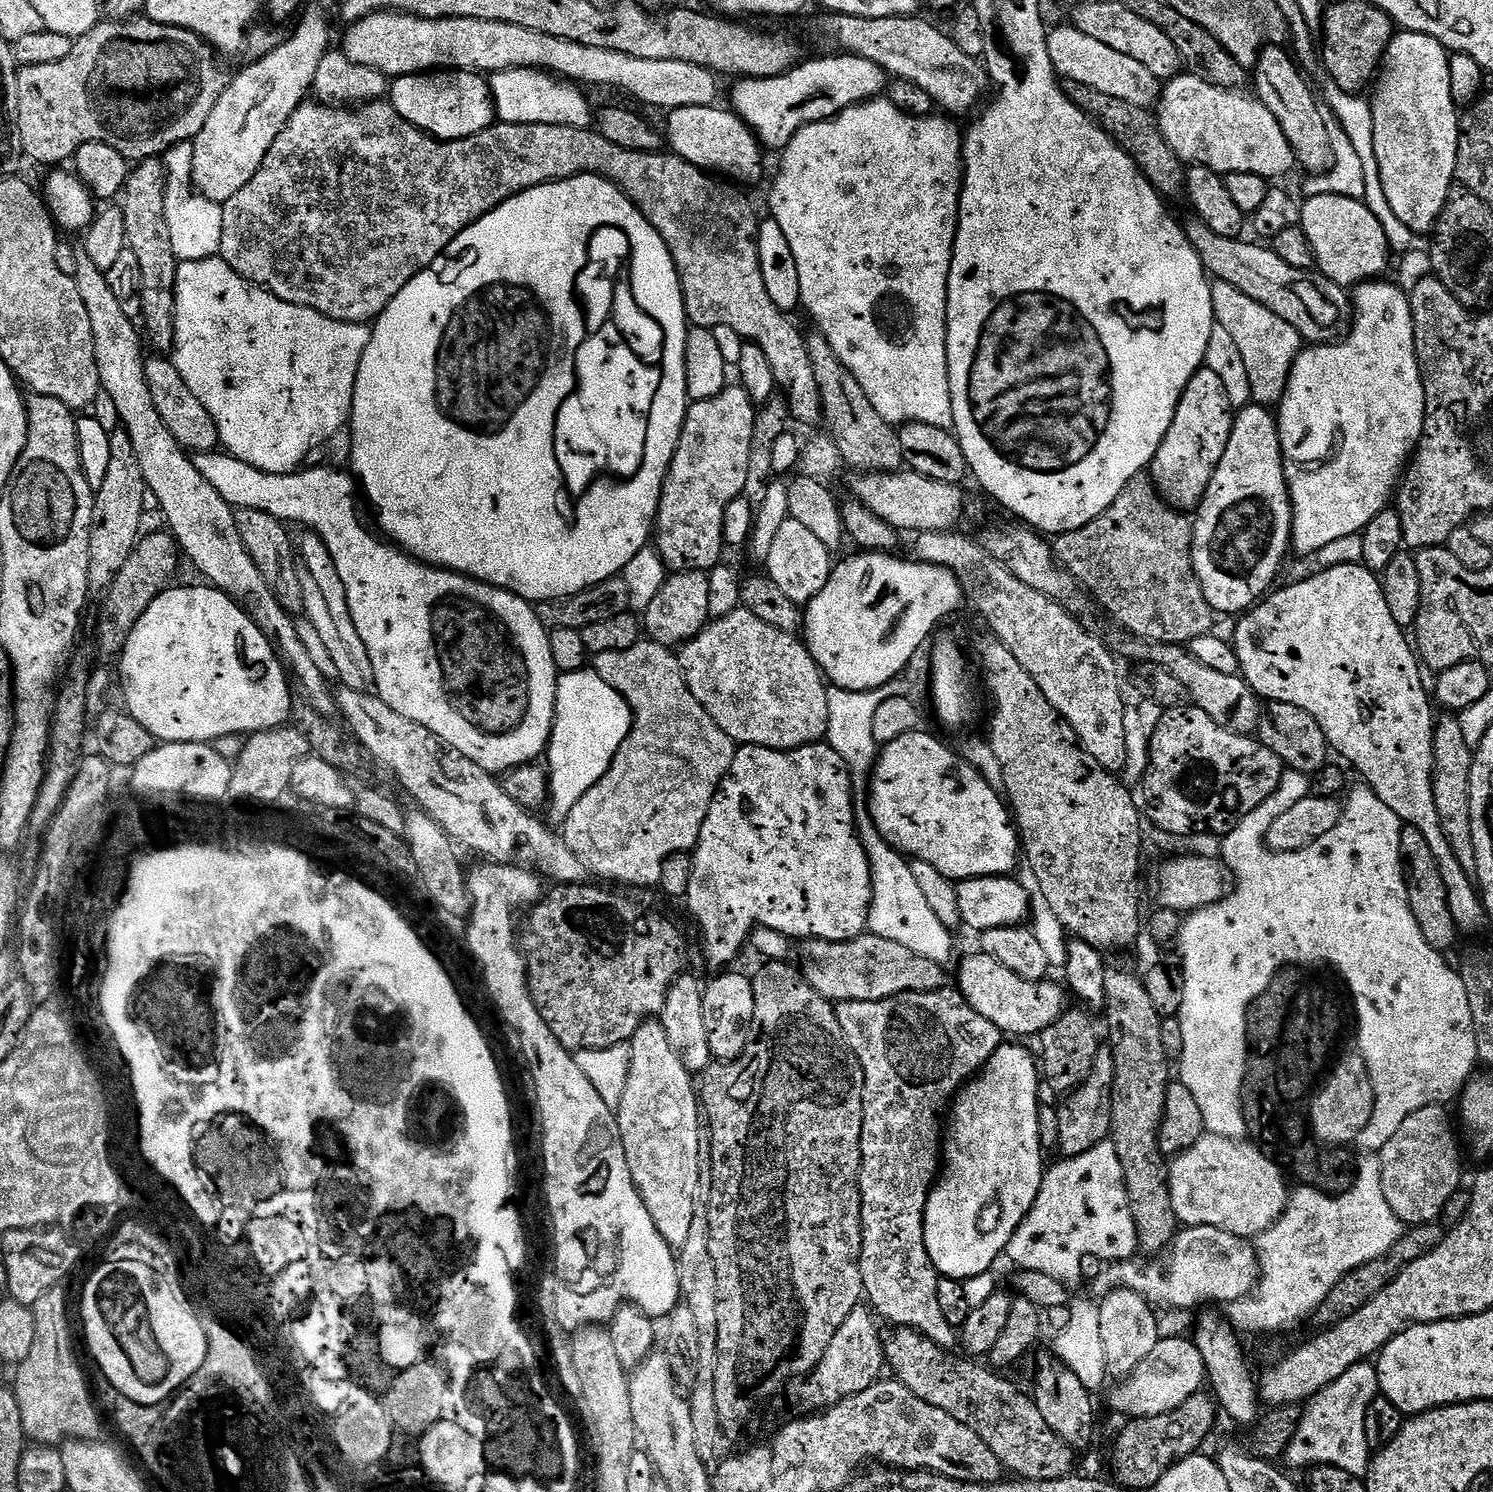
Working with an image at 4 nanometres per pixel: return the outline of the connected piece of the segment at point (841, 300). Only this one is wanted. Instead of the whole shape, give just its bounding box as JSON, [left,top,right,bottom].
[768,98,964,428]

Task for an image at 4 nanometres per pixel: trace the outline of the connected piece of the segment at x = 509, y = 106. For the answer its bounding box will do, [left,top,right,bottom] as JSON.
[490,68,594,128]

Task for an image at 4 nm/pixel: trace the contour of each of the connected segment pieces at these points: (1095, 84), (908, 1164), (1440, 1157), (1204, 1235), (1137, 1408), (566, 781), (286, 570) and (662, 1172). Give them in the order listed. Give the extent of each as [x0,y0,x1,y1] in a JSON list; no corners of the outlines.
[[1048,26,1162,109],[835,986,1002,1349],[1378,1104,1461,1226],[1090,1226,1260,1309],[1108,1335,1206,1418],[546,670,632,822],[236,508,304,614],[615,1018,702,1250]]

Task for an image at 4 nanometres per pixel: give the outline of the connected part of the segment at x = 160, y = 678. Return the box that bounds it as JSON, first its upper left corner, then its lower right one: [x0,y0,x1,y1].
[118,586,294,744]

